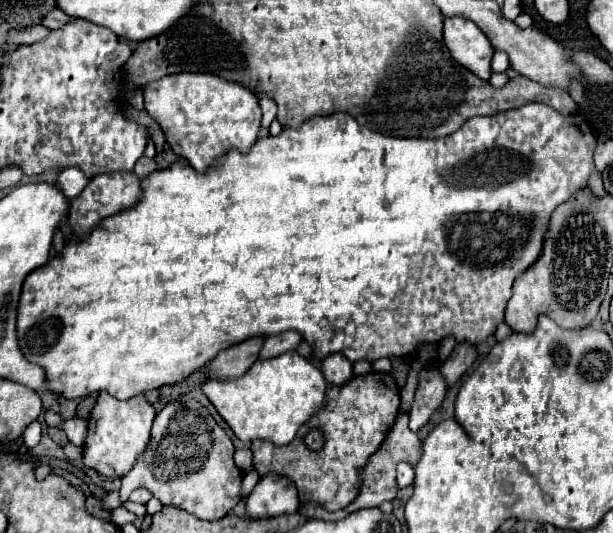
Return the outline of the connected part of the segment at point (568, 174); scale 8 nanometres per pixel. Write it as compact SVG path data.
M526 103L518 109L510 109L510 111L502 111L498 115L488 115L488 117L474 117L470 121L466 121L462 125L462 129L454 131L452 135L446 135L446 137L438 137L438 139L424 139L424 137L412 137L412 139L400 139L400 137L388 137L388 135L382 135L382 133L376 133L372 129L366 129L362 125L356 123L356 119L348 113L332 113L332 115L326 115L326 117L312 117L308 119L302 127L298 129L284 129L278 137L260 137L256 141L256 145L250 149L248 155L242 155L242 153L236 153L236 151L230 151L226 153L222 159L218 159L214 163L212 169L208 169L208 173L200 175L196 173L190 165L172 165L168 169L162 169L162 171L154 171L150 177L146 177L142 181L142 189L144 189L144 195L140 199L140 203L132 209L126 209L114 217L108 217L108 219L102 219L98 223L98 227L88 233L82 241L70 241L62 255L52 259L50 263L46 263L44 267L38 267L36 271L32 271L28 277L26 277L26 285L22 287L22 295L20 295L20 303L18 303L18 339L20 339L20 347L22 347L22 353L26 355L28 361L34 361L38 365L44 367L46 371L46 377L48 377L48 383L50 383L50 389L54 389L56 393L68 397L68 399L76 399L76 397L84 397L84 395L90 395L90 393L96 393L96 391L108 391L110 395L114 395L116 399L130 399L134 395L140 395L144 391L150 391L150 389L160 389L162 385L170 385L170 383L178 383L178 381L184 381L190 373L198 371L206 361L214 359L218 355L218 351L222 349L228 349L236 343L242 343L250 337L264 337L264 335L278 335L282 331L298 331L302 335L302 339L306 343L312 345L312 357L322 361L326 359L328 355L334 355L334 353L340 353L344 357L348 357L348 361L356 363L356 361L376 361L376 359L382 359L382 357L402 357L402 355L410 355L414 353L422 343L438 343L452 335L456 339L456 343L462 343L462 341L468 341L470 345L480 345L482 341L486 341L494 331L496 331L496 325L500 325L504 321L504 309L506 309L506 303L512 295L512 283L516 277L520 277L526 269L530 269L536 259L540 257L542 253L542 243L544 243L544 237L546 237L546 229L550 225L550 217L554 213L554 209L562 203L566 203L570 197L574 197L574 193L578 193L580 189L584 189L588 185L588 177L590 173L594 171L594 161L592 161L592 151L596 147L596 137L594 135L588 135L582 131L580 123L576 125L574 123L574 115L562 115L558 113L556 109L548 107L546 103Z

